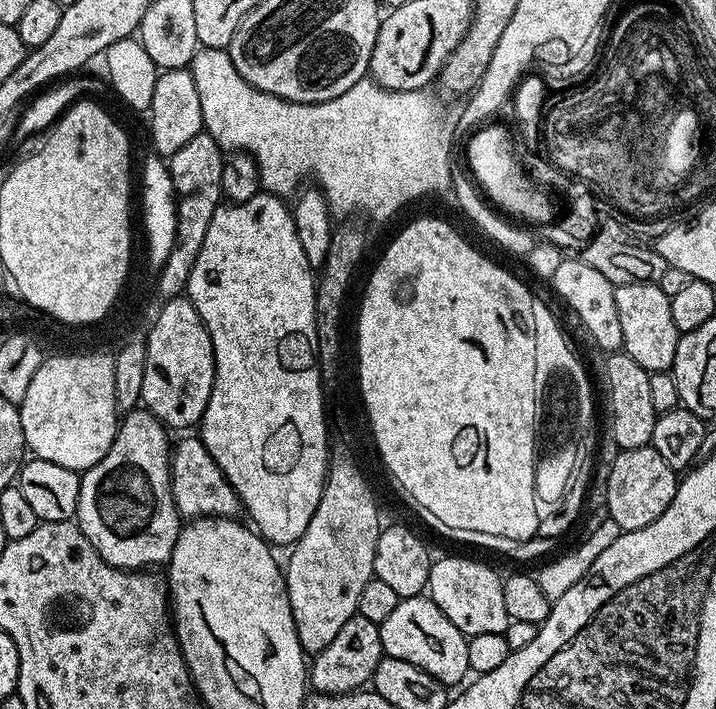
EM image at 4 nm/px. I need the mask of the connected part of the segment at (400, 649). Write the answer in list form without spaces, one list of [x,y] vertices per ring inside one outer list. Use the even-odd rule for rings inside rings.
[[[427,595],[401,598],[398,606],[394,606],[393,612],[390,613],[390,618],[383,620],[379,626],[386,656],[402,658],[402,662],[414,662],[418,670],[426,670],[426,674],[438,678],[438,682],[442,682],[445,686],[453,686],[452,684],[458,683],[464,675],[469,675],[467,660],[469,637],[464,636],[462,630],[458,630],[458,626],[454,626],[454,622],[450,622],[450,618],[446,618],[446,614],[442,614],[442,610],[438,610],[438,606]]]

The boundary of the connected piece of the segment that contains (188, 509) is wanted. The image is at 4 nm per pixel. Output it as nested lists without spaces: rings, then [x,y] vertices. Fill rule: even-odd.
[[[188,434],[180,445],[171,449],[172,454],[172,493],[176,509],[181,517],[196,520],[199,516],[226,516],[236,518],[241,515],[242,505],[234,486],[222,474],[218,462],[210,458],[210,450],[206,450],[199,435]]]

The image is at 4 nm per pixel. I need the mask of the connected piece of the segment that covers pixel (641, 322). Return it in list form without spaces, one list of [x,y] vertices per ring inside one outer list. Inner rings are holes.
[[[659,283],[617,284],[614,302],[618,305],[618,318],[622,322],[623,351],[627,352],[630,358],[634,358],[634,362],[638,362],[638,366],[642,366],[647,372],[669,371],[682,334],[674,326],[674,317],[670,315],[670,297],[662,294]]]

